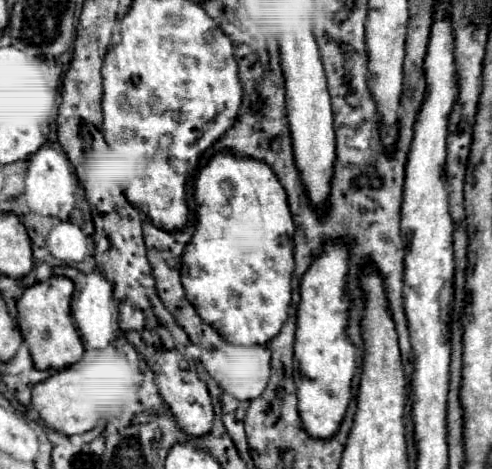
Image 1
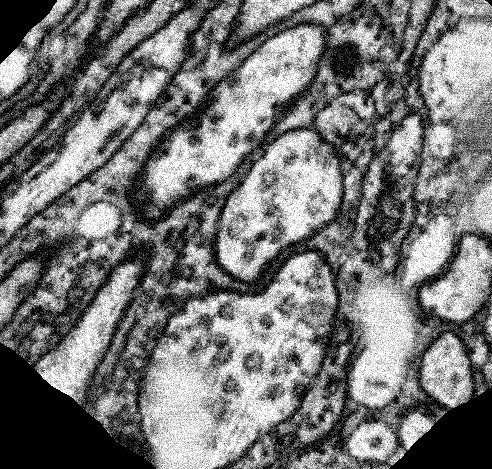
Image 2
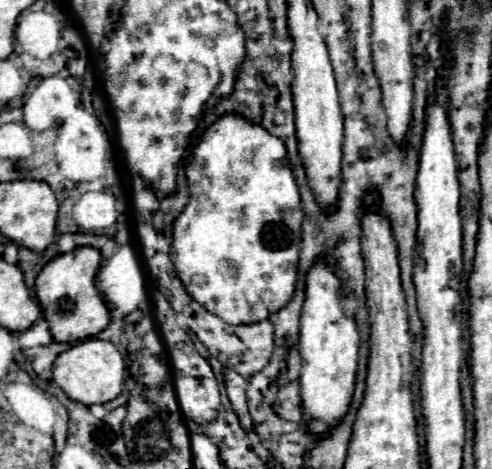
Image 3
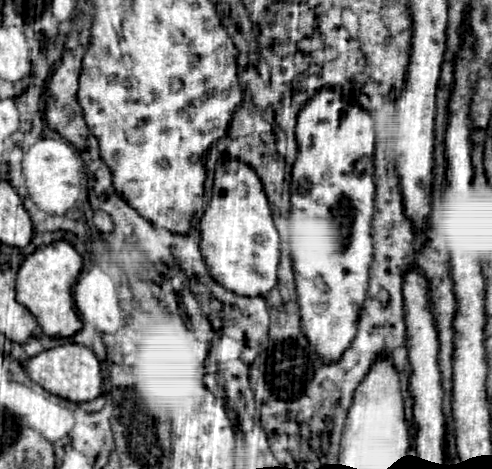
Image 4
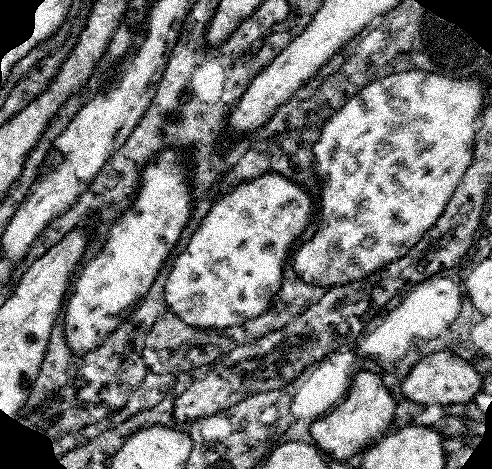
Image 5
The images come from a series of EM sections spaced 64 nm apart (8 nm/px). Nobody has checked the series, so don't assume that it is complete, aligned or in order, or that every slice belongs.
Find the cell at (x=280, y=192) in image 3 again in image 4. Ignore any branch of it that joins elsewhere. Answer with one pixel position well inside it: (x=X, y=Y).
(x=239, y=239)

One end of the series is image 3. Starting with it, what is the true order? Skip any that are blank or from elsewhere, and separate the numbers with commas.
3, 1, 5, 2, 4

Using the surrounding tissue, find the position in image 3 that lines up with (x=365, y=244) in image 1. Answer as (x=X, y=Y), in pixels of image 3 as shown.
(x=373, y=214)

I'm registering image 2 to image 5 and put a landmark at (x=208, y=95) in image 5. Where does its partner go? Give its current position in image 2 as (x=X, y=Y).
(x=116, y=215)

